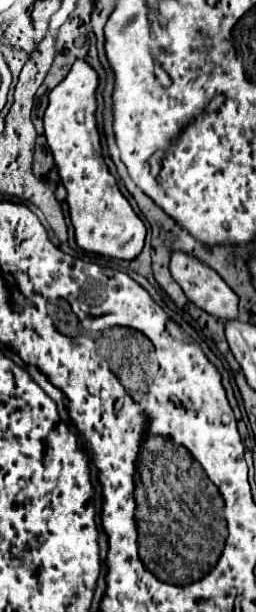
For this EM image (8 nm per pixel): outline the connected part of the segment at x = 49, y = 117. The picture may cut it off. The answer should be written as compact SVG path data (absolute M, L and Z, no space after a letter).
M77 60L65 80L49 94L49 106L43 116L45 136L59 168L59 176L67 188L67 204L77 246L101 256L133 260L143 250L147 228L121 194L103 162L95 126L95 88L97 72L85 60Z

